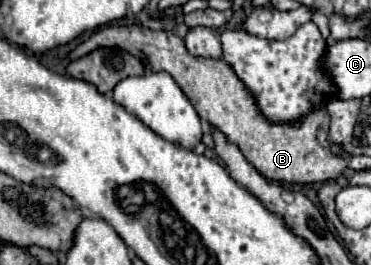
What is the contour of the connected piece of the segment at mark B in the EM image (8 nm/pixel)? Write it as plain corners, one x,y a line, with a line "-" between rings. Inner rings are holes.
134,23
134,25
108,25
104,29
98,29
92,37
88,37
86,41
82,41
76,49
70,51
70,59
80,59
82,55
88,55
90,51
96,51
98,47
118,47
134,57
138,57
144,67
148,71
166,71
172,75
172,79
178,83
178,87
184,91
184,95
188,97
188,101
194,105
194,109
198,111
198,115
202,117
202,121
210,123
212,127
216,127
218,131
222,131
228,141
236,143
240,147
240,151
244,153
244,157
270,181
288,181
288,183
324,183
324,181
332,181
338,179
342,175
342,171
346,169
344,157
336,155
330,147
328,141
328,127
330,127
330,115
326,105
322,107
314,107
310,111
310,115
302,117
298,123
270,123
270,119
266,119
266,115
262,115
262,109
258,107
258,101
254,99
254,95
250,95
250,89
246,87
246,83
242,83
242,79
238,79
238,75
234,75
234,69
222,61
222,59
202,59
202,57
194,57
188,53
184,41
174,35
172,31
150,31
144,29
142,25

